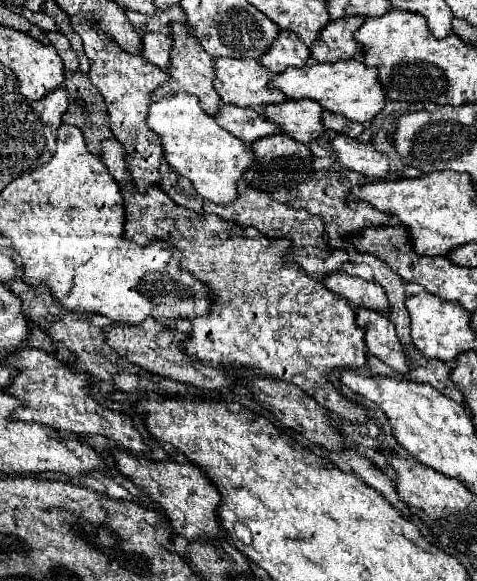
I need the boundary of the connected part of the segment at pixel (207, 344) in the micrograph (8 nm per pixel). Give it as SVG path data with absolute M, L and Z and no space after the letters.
M103 145L101 159L105 167L117 179L123 195L125 207L125 239L143 245L151 241L167 241L171 247L181 251L181 269L193 273L195 279L209 287L211 295L211 311L209 317L189 319L193 331L187 335L183 343L183 351L189 357L197 357L205 365L231 365L235 369L243 367L261 367L263 373L275 375L281 381L297 385L301 391L311 395L321 407L329 413L339 415L345 421L367 421L367 411L361 405L347 401L335 387L327 381L327 373L333 367L347 367L347 369L365 369L367 355L365 355L365 331L355 323L355 311L345 301L335 297L335 293L327 291L321 281L311 279L299 265L285 265L283 257L291 251L291 243L287 239L267 239L265 235L257 233L255 227L241 229L235 223L221 219L219 215L205 215L195 213L187 207L175 205L159 187L149 187L149 191L139 193L125 171L125 151L119 145Z

